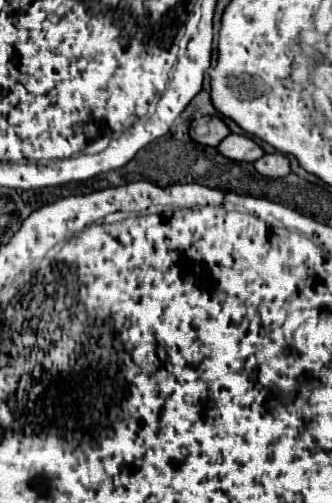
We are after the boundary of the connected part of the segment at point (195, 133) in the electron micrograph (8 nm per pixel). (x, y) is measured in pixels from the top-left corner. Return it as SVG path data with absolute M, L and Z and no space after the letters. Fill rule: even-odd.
M198 117L190 123L190 137L196 143L216 147L222 139L230 135L230 127L220 117Z

